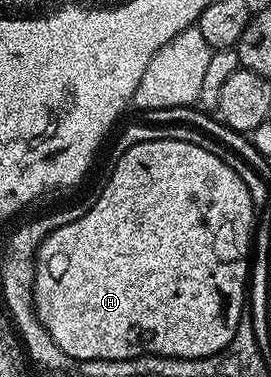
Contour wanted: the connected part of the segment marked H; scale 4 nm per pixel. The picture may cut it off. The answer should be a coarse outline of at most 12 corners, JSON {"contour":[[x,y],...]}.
{"contour":[[180,137],[37,251],[76,361],[223,350],[255,208]]}

